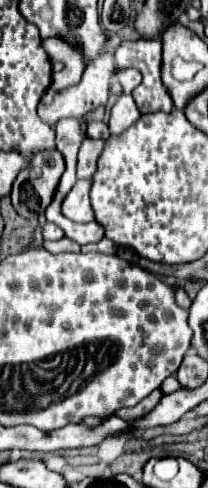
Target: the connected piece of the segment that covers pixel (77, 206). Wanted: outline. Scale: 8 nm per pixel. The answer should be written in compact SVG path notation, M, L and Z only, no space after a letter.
M78 181L62 201L62 215L76 223L94 221L88 193L90 193L90 181Z

